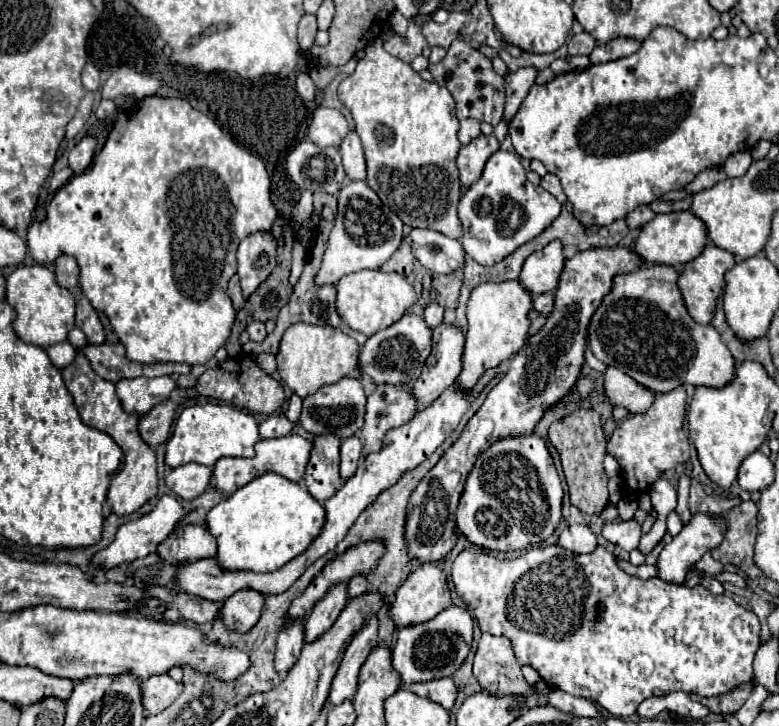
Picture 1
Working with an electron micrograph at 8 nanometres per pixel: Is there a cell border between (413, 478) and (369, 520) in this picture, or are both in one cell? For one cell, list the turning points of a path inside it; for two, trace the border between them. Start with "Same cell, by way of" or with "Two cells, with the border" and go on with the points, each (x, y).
Same cell, by way of (392, 503)

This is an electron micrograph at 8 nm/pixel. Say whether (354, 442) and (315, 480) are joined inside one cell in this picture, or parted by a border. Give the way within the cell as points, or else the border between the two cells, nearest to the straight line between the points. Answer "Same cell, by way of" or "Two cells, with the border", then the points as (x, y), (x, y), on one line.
Two cells, with the border (343, 440), (342, 446), (340, 447), (339, 472), (340, 477), (342, 477), (344, 482)

